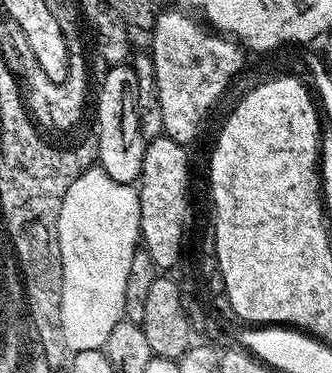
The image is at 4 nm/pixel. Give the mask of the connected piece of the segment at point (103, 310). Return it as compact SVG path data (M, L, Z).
M100 166L88 168L79 179L85 184L85 198L77 198L79 204L71 204L63 198L63 210L59 210L59 241L64 249L65 260L77 262L77 302L63 302L63 342L70 353L83 350L104 349L111 330L125 315L125 291L127 270L131 270L131 258L139 250L141 238L141 198L133 184L115 182Z

